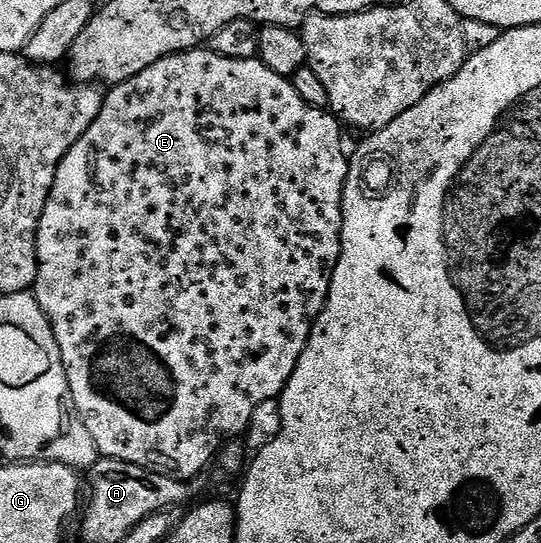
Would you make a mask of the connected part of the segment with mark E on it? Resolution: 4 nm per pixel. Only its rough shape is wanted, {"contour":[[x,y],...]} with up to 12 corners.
{"contour":[[211,48],[104,93],[34,296],[191,481],[340,258],[341,122]]}

